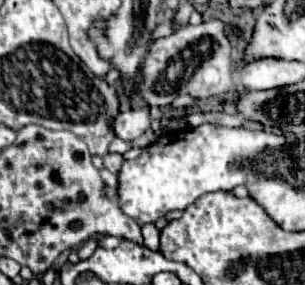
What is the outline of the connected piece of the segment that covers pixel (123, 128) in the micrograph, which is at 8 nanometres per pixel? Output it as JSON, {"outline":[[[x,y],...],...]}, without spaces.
{"outline":[[[148,106],[130,108],[118,114],[118,120],[114,122],[114,130],[116,130],[116,136],[120,136],[122,140],[132,140],[144,134],[150,128],[150,122],[152,120],[150,120]]]}

